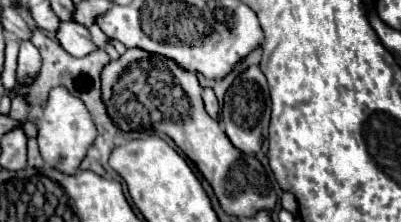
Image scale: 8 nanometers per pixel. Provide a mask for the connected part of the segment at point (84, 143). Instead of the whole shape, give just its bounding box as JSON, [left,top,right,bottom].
[38,87,98,175]

